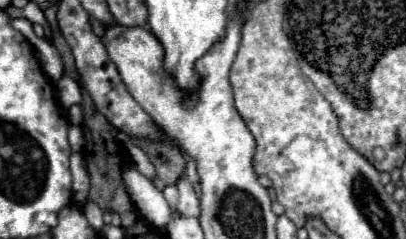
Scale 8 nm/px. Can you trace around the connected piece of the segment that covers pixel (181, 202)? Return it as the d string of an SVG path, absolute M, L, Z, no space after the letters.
M180 179L176 183L180 199L178 199L178 213L182 217L198 217L200 215L200 201L192 189L192 185L186 179Z

